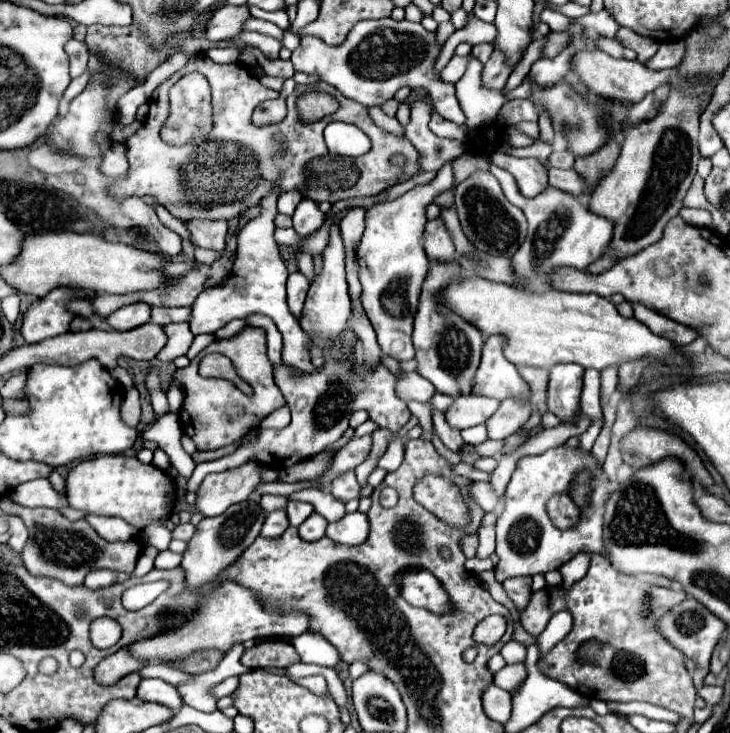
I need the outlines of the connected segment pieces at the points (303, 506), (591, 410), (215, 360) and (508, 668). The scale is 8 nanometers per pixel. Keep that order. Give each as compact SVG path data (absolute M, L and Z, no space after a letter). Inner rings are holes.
M289 501L285 511L287 511L289 525L291 527L299 527L313 513L313 505L311 503L303 503L303 501Z
M588 369L583 375L583 387L580 397L581 414L588 418L603 419L603 414L600 405L600 384L601 373ZM582 404L582 409L581 409Z
M207 355L207 357L203 357L203 361L199 365L199 373L205 375L205 377L225 377L225 379L233 381L245 395L253 393L251 387L243 379L237 377L237 373L233 369L233 363L223 355Z
M515 663L515 665L505 665L499 673L495 673L493 683L505 691L513 691L515 687L519 687L523 683L527 675L527 669L523 663Z

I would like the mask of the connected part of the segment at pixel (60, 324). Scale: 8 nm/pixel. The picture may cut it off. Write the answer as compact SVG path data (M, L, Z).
M59 287L35 301L25 313L21 325L25 343L41 343L43 339L67 333L69 323L73 321L73 315L65 307L69 299L73 299L73 291L69 287Z

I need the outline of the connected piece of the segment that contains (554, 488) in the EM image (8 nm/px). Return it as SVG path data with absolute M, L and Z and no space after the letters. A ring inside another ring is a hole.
M567 445L549 449L541 455L521 457L513 471L513 477L507 485L505 493L505 509L497 519L497 555L499 565L495 569L495 579L503 583L509 577L517 575L537 575L559 569L569 559L573 559L579 551L601 553L607 555L605 543L601 539L601 525L603 525L603 505L607 501L607 479L603 471L595 467L595 459L591 453L583 453L581 449L571 449ZM581 469L593 471L593 493L591 503L587 509L581 511L581 521L567 531L553 527L545 503L555 493L565 493L567 485L571 483L573 475Z

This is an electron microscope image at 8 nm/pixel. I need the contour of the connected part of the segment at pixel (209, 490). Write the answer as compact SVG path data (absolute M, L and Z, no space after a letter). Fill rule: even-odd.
M245 463L223 473L211 473L197 489L195 511L203 517L217 517L227 507L249 499L255 487L263 483L259 469L257 463Z

